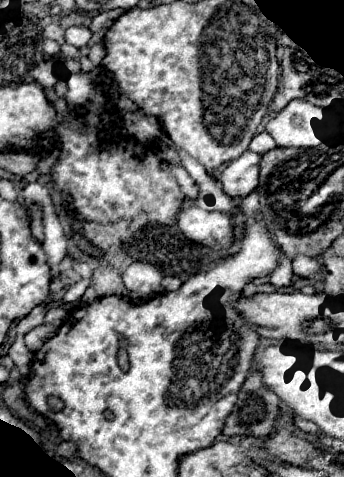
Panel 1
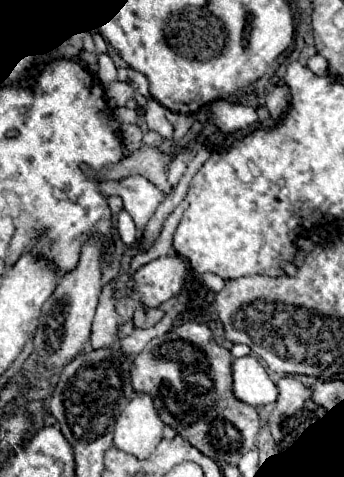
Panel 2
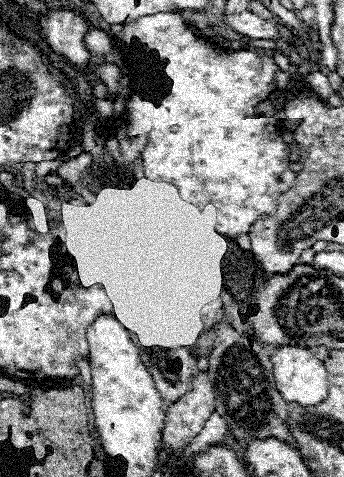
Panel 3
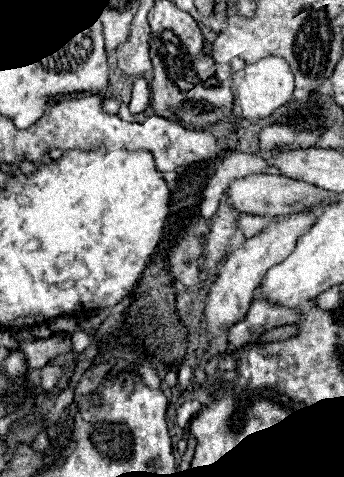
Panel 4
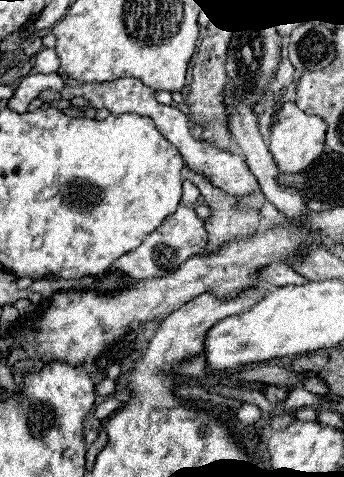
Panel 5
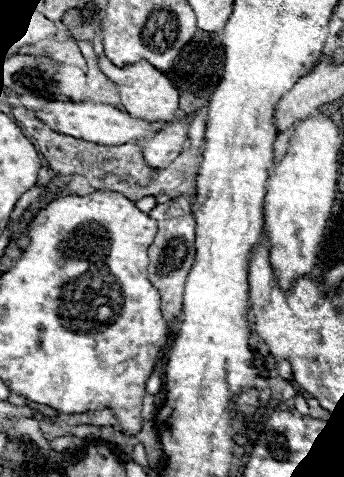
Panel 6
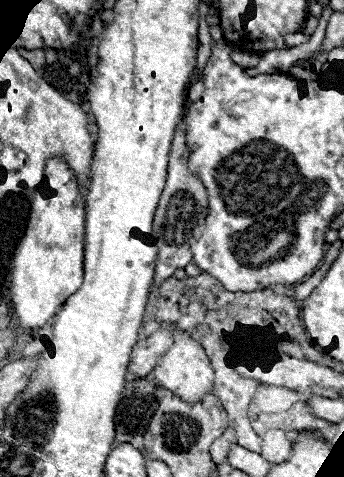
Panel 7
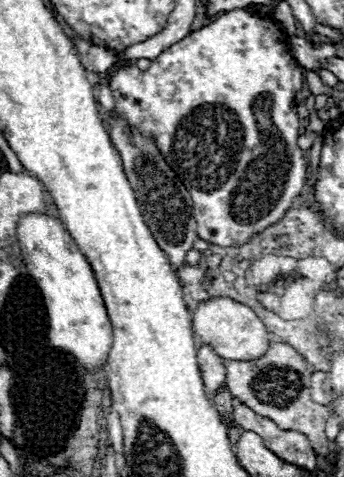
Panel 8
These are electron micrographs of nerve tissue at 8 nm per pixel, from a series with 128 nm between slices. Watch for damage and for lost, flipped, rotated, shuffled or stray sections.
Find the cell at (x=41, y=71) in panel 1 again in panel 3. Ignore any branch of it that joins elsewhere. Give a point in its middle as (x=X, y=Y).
(x=238, y=4)

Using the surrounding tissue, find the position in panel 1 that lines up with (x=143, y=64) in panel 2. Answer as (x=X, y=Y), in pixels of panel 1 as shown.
(x=10, y=311)

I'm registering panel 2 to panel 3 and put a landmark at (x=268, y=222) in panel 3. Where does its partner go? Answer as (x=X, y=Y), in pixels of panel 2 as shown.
(x=237, y=295)

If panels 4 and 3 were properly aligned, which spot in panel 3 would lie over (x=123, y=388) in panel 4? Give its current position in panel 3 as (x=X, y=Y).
(x=36, y=135)

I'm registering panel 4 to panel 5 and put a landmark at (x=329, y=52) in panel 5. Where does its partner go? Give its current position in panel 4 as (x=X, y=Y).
(x=239, y=11)

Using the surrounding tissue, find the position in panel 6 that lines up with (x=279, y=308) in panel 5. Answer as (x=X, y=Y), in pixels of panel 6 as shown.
(x=285, y=179)

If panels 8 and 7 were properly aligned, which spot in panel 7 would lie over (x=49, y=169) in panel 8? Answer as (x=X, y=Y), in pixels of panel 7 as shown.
(x=108, y=113)

